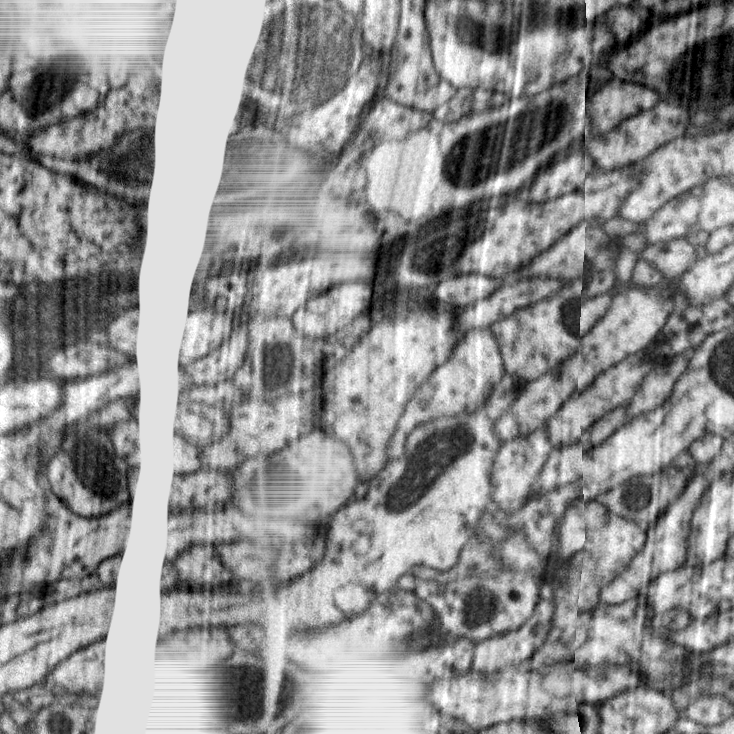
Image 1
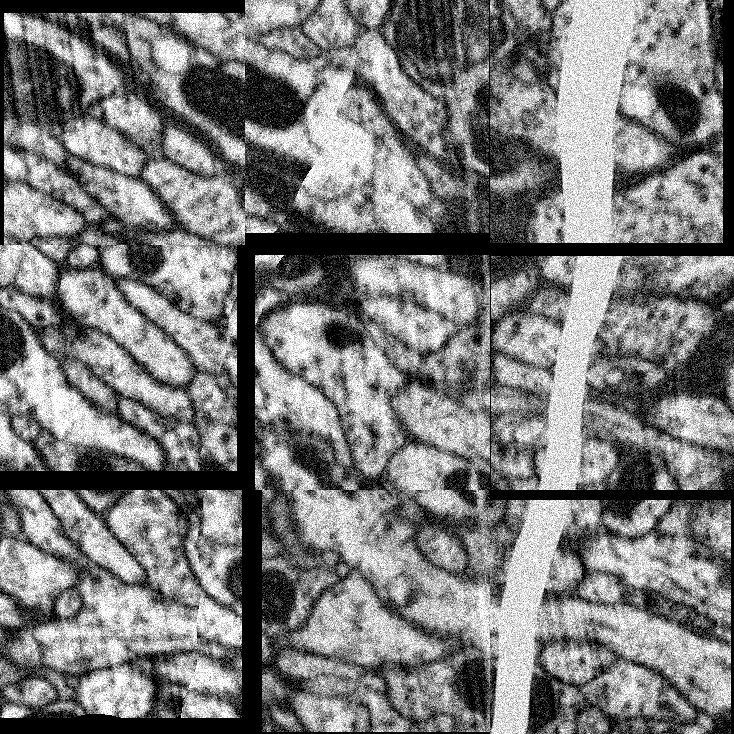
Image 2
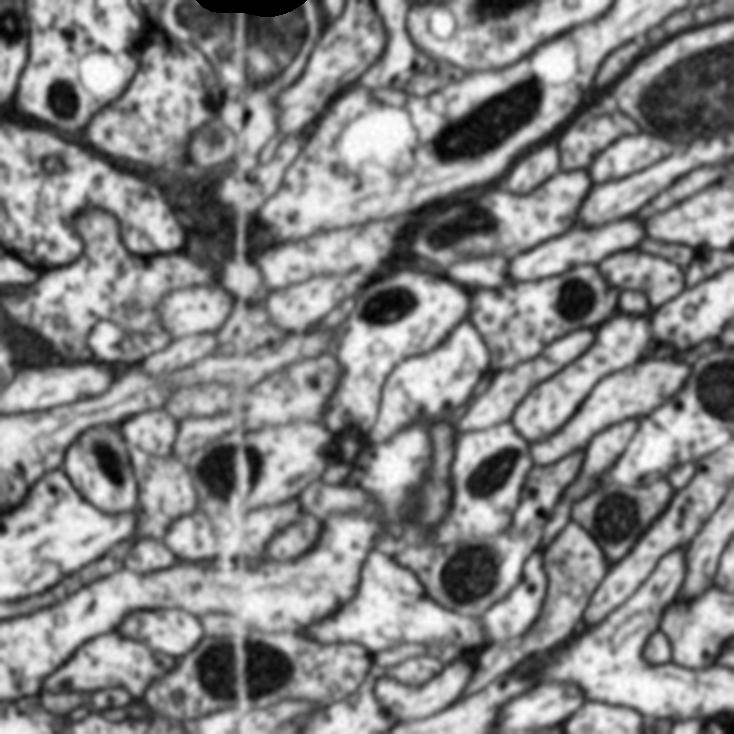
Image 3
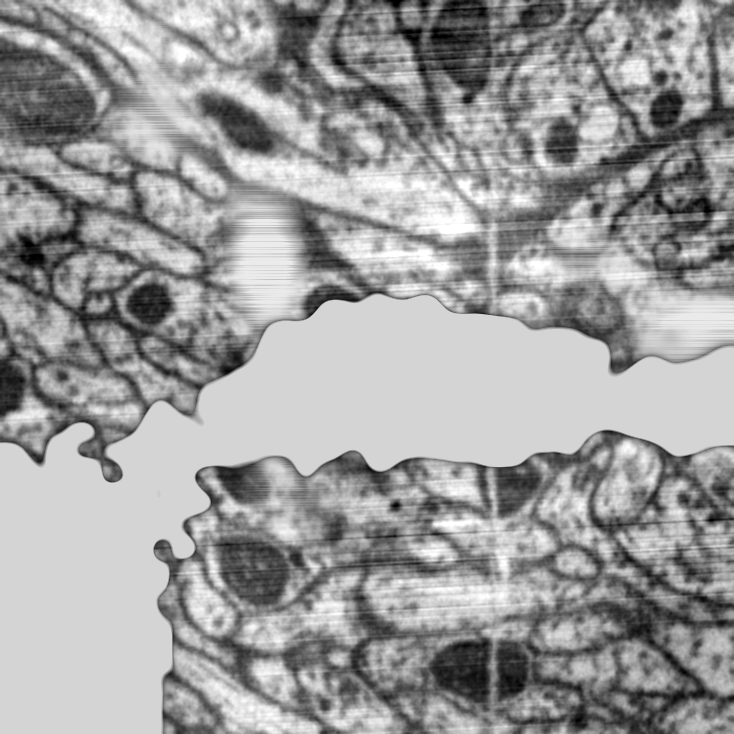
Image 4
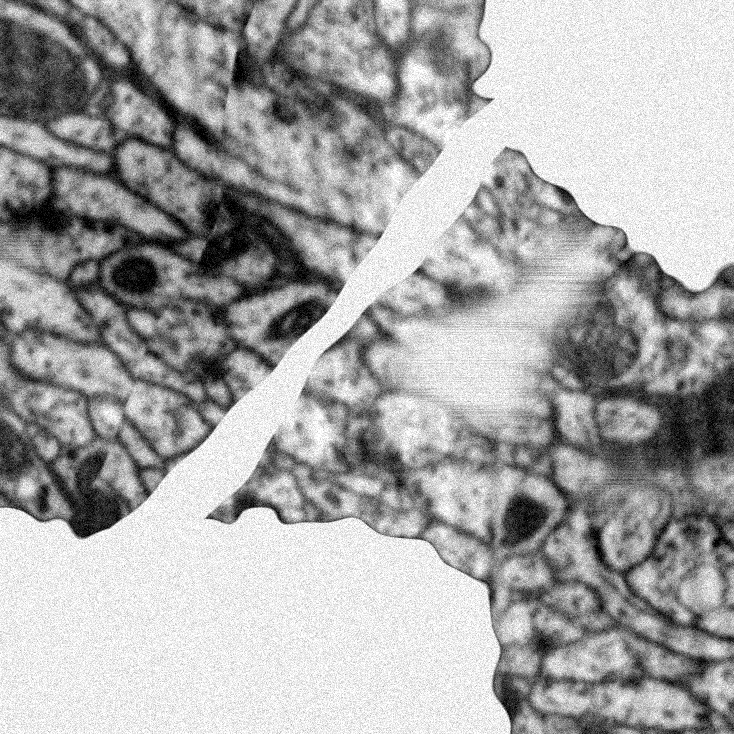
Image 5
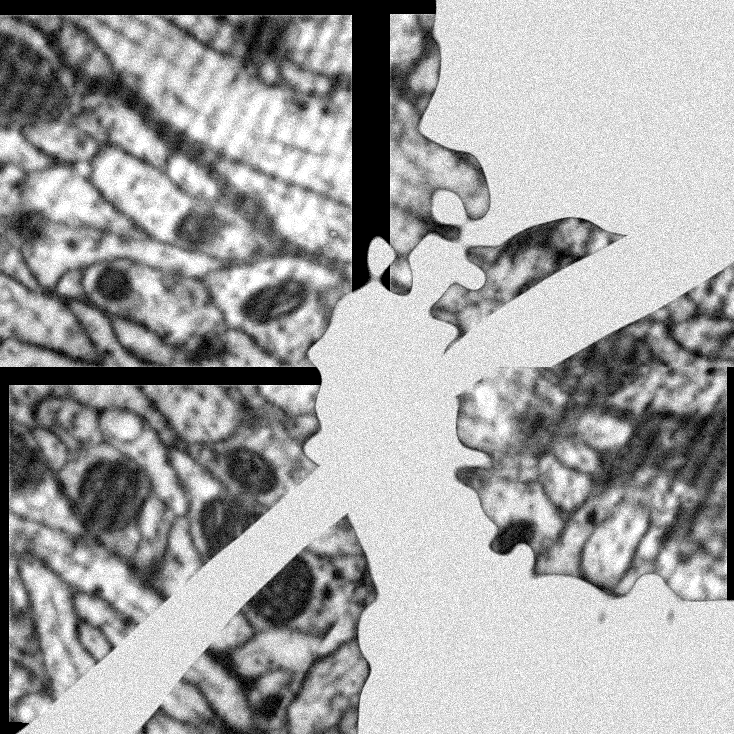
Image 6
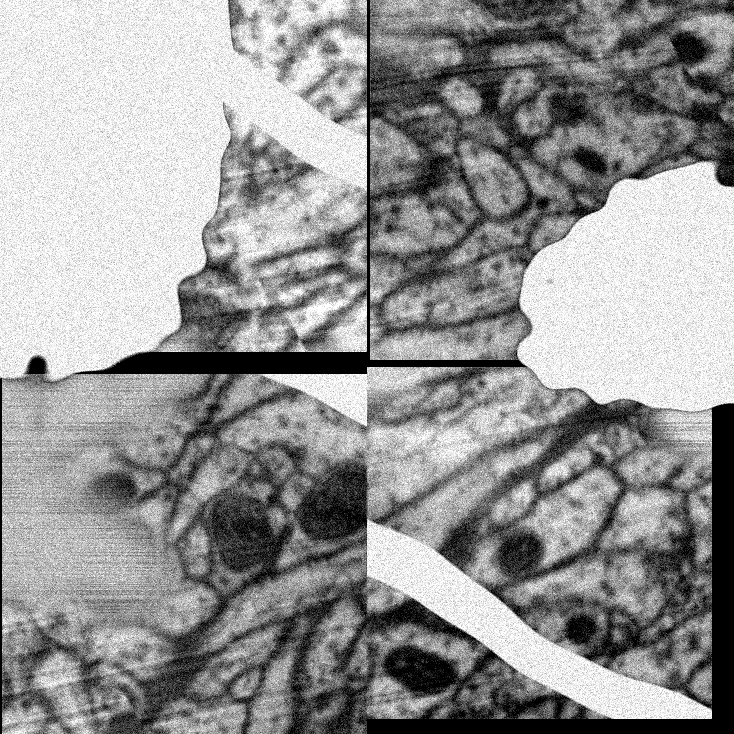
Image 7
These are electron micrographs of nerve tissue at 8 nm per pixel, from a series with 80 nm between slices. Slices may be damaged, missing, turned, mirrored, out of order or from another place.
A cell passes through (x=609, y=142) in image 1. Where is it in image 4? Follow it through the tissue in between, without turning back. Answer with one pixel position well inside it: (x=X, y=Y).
(x=95, y=156)

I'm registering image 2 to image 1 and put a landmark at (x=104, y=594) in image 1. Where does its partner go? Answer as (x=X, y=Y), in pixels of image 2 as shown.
(x=620, y=609)

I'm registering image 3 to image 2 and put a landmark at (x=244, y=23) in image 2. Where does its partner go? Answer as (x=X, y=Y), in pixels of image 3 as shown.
(x=487, y=33)

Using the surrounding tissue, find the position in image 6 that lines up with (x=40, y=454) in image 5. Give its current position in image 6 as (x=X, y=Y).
(x=49, y=459)

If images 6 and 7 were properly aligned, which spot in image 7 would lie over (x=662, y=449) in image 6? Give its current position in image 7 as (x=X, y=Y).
(x=438, y=69)

